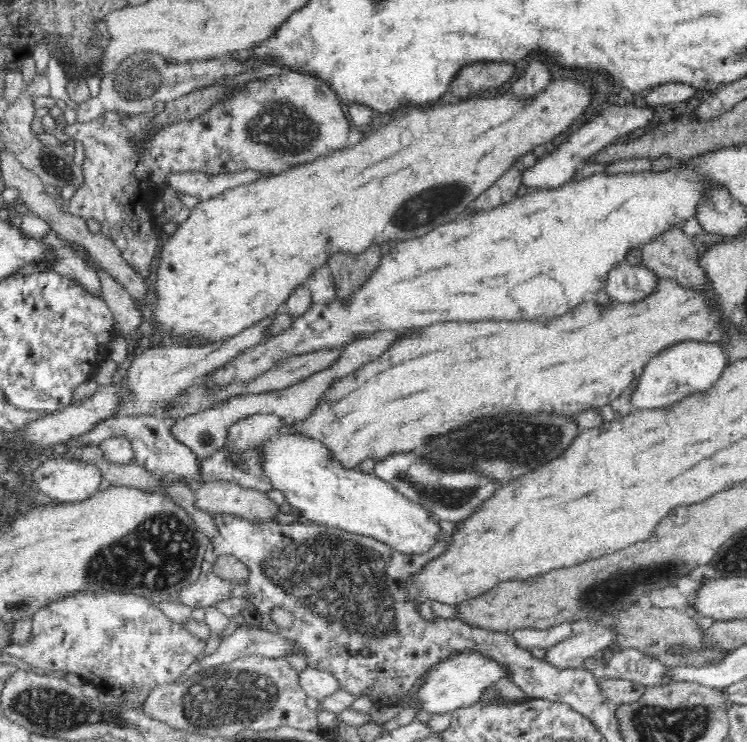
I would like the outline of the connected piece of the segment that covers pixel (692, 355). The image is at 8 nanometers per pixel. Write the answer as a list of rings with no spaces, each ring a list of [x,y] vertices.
[[[676,344],[648,361],[644,372],[636,379],[636,386],[632,388],[628,402],[635,410],[655,410],[675,404],[692,393],[706,392],[712,388],[729,363],[726,351],[716,344]]]

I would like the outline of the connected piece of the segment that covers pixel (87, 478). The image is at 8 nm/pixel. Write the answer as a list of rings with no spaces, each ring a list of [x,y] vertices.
[[[53,455],[30,474],[40,493],[60,503],[87,499],[100,486],[101,477],[94,464],[66,455]]]

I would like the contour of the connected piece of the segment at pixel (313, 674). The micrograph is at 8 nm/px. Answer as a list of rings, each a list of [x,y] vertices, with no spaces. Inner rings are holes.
[[[306,665],[306,668],[298,670],[298,683],[304,691],[306,697],[313,697],[318,702],[323,702],[328,697],[337,692],[340,687],[338,681],[327,671]]]

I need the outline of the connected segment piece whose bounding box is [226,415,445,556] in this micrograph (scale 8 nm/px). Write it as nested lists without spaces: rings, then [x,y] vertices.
[[[258,416],[243,421],[230,430],[228,444],[236,447],[247,447],[248,444],[263,444],[266,455],[266,472],[276,484],[276,489],[288,495],[288,502],[297,507],[303,514],[305,521],[316,522],[327,527],[348,531],[352,534],[368,536],[379,540],[408,556],[420,556],[430,552],[440,542],[444,533],[440,526],[440,519],[427,508],[424,508],[409,498],[406,498],[396,487],[378,475],[358,470],[344,470],[333,460],[330,460],[325,448],[315,440],[297,438],[297,436],[280,435],[280,428],[284,428],[285,420],[276,416]]]

